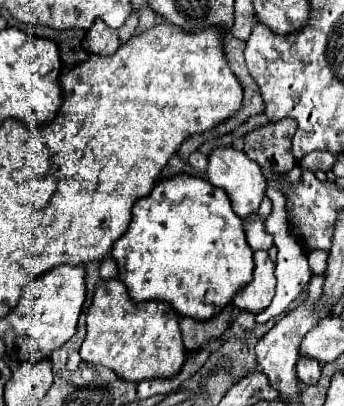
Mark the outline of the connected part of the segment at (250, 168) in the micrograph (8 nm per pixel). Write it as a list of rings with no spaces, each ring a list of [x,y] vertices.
[[[231,146],[215,148],[209,154],[209,164],[207,164],[205,174],[207,174],[207,182],[211,182],[213,186],[223,188],[227,192],[231,206],[233,206],[233,212],[241,218],[247,218],[249,214],[253,214],[265,196],[265,176],[261,172],[261,168],[255,162],[251,162],[245,152],[235,150]]]

